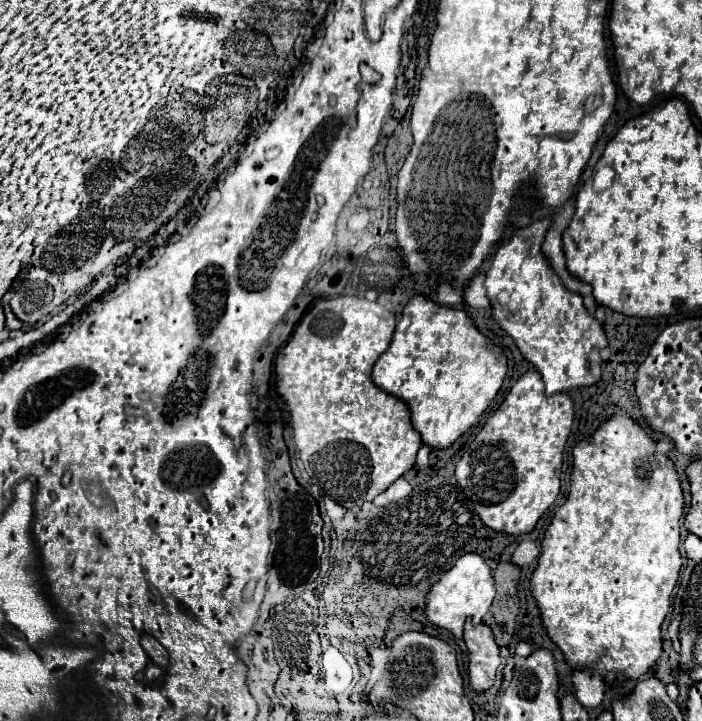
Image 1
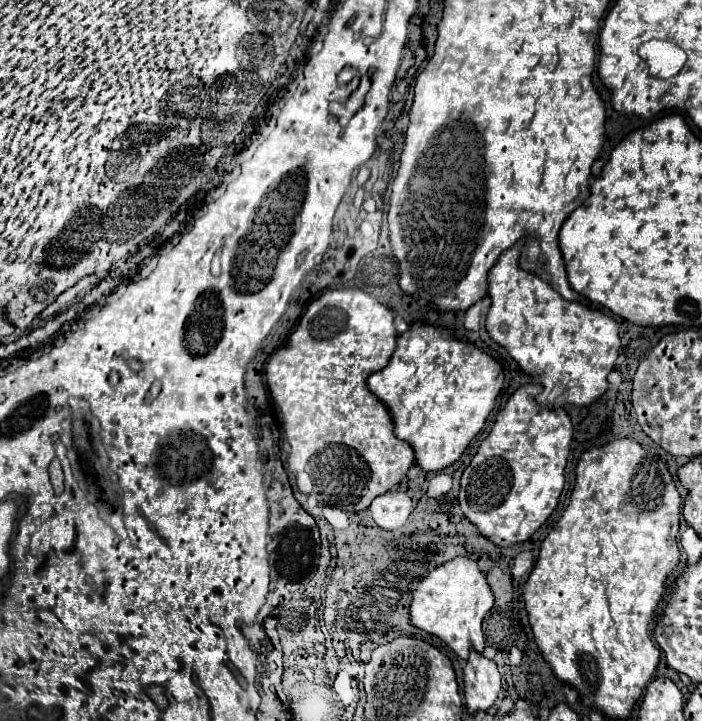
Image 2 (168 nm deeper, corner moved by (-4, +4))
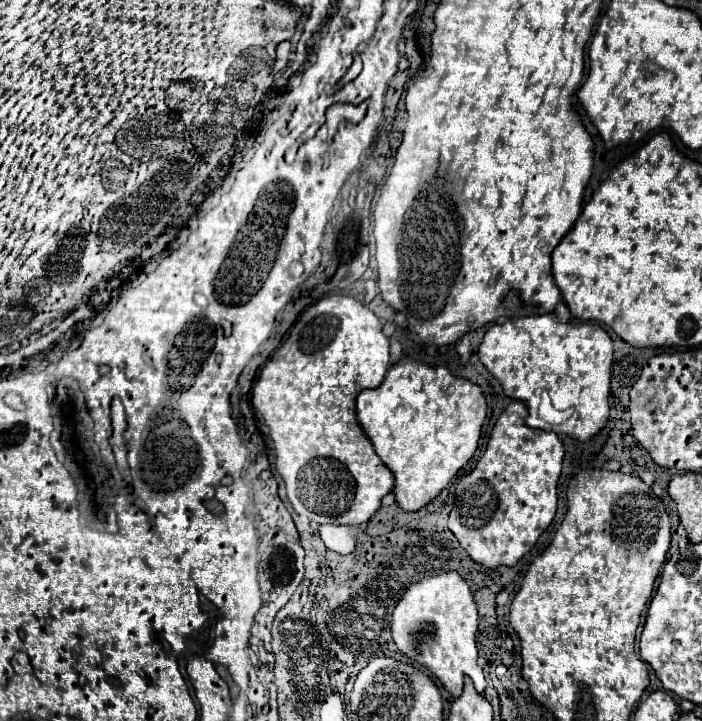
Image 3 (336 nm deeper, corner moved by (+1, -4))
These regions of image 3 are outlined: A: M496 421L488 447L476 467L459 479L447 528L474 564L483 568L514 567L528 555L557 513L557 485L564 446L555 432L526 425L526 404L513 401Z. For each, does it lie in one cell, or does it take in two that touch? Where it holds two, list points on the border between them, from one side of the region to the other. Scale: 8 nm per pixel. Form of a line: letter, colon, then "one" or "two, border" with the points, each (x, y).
A: one

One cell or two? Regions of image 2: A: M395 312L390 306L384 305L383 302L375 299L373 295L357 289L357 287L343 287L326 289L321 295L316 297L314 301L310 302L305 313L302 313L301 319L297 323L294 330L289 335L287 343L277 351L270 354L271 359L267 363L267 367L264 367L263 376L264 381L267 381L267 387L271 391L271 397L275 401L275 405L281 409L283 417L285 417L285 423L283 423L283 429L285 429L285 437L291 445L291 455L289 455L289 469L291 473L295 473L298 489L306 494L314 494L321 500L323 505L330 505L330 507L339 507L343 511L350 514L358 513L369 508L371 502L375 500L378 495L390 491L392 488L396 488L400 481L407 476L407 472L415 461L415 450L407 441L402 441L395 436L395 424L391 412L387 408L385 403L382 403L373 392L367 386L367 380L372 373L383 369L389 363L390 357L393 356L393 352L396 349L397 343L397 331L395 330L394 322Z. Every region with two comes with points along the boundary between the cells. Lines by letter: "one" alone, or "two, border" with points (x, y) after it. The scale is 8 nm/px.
A: one

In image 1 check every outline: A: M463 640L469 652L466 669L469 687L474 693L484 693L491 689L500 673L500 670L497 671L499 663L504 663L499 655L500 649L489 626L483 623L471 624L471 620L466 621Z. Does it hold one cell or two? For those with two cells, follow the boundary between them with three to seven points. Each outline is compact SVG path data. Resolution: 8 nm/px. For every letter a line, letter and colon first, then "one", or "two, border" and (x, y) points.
A: one

